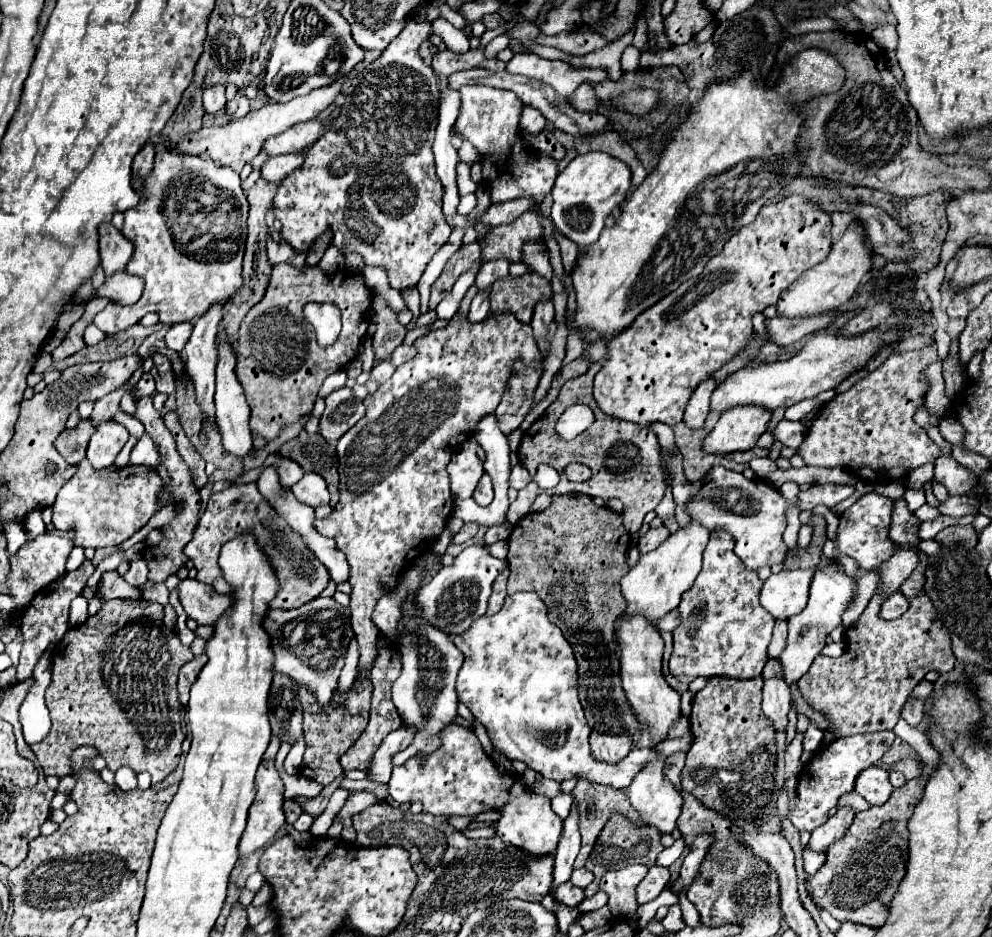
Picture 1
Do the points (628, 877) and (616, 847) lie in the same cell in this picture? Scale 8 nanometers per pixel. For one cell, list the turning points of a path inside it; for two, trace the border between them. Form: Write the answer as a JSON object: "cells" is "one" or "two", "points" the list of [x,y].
{"cells":"two","points":[[600,889],[601,878],[608,871],[620,870],[628,865],[635,864],[644,864],[647,868]]}

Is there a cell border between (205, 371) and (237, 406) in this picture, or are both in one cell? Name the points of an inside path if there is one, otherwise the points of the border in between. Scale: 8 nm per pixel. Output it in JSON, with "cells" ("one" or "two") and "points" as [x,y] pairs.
{"cells":"two","points":[[216,425],[216,408],[214,405],[214,395],[216,392],[216,365],[218,362],[217,339],[219,337],[219,334]]}

